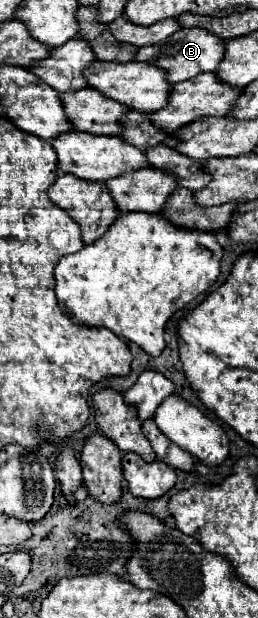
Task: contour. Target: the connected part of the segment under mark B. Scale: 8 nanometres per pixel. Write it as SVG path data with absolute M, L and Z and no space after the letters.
M180 28L168 40L140 48L136 54L136 60L150 62L154 66L164 68L172 84L190 80L192 76L198 76L202 72L216 72L216 68L220 66L220 60L224 60L226 40L216 40L216 36L210 36L210 34L212 32L204 32L204 28Z

